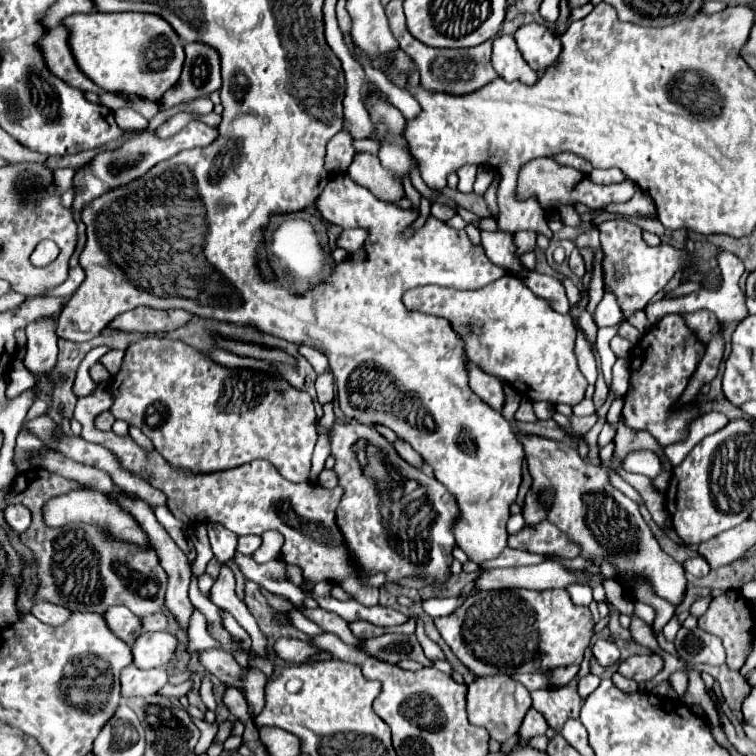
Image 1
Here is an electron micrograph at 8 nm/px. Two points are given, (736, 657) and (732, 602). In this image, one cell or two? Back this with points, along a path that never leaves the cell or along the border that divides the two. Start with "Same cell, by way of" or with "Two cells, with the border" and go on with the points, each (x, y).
Same cell, by way of (736, 630)

